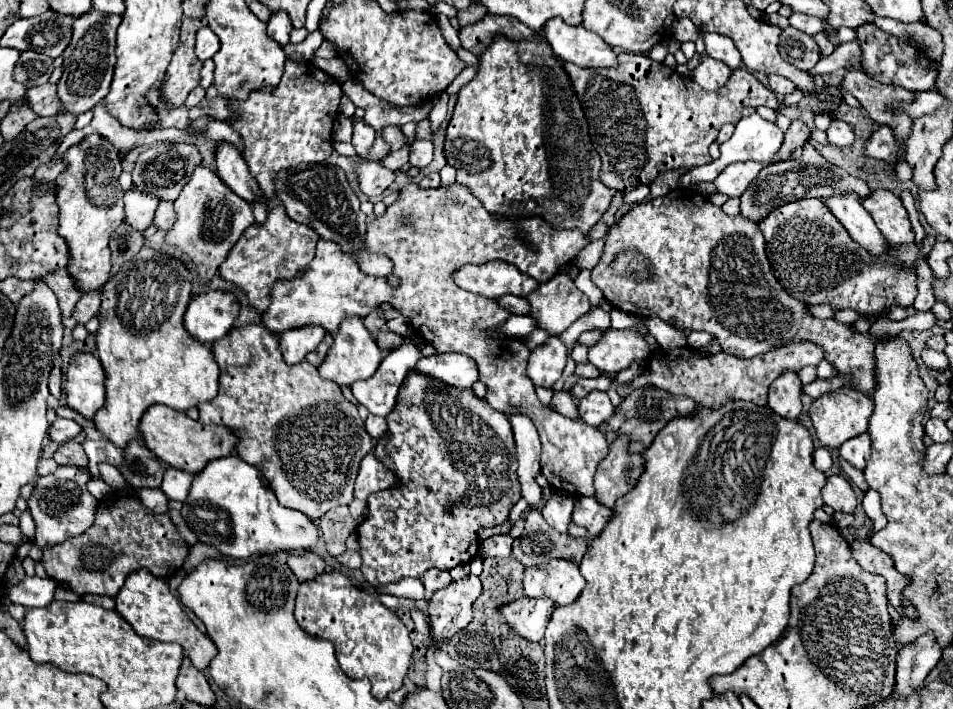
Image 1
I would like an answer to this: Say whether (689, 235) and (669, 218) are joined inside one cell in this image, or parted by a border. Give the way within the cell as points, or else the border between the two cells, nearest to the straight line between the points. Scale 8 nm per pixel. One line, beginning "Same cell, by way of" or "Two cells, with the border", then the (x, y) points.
Same cell, by way of (680, 228)

